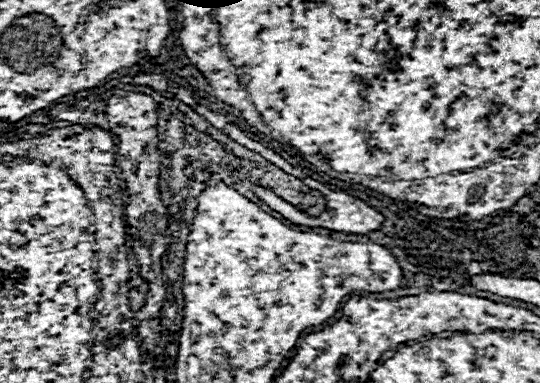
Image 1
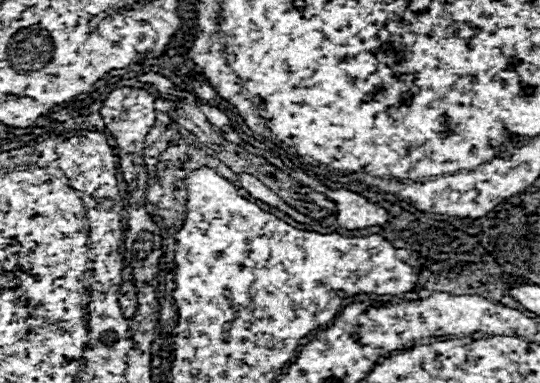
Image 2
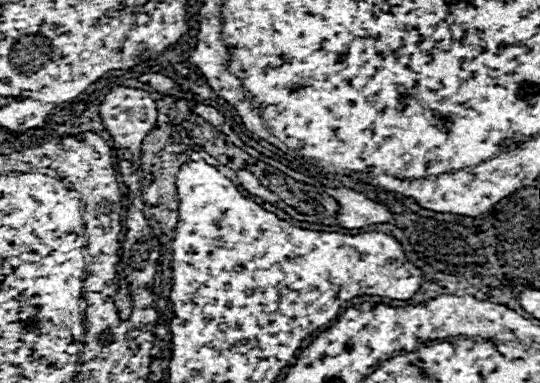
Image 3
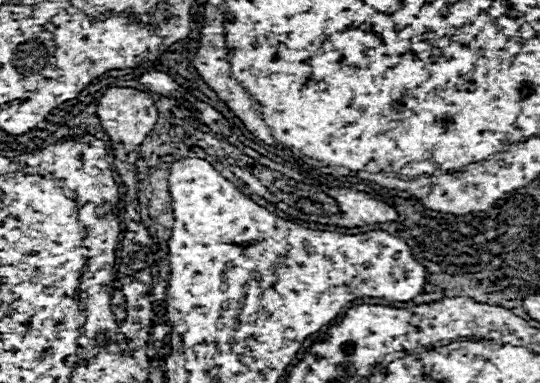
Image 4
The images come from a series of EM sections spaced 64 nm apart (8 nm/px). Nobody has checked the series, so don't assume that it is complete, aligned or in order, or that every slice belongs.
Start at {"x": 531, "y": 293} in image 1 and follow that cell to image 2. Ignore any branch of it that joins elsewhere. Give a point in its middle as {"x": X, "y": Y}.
{"x": 536, "y": 298}

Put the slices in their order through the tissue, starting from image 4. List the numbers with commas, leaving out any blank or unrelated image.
4, 3, 2, 1

